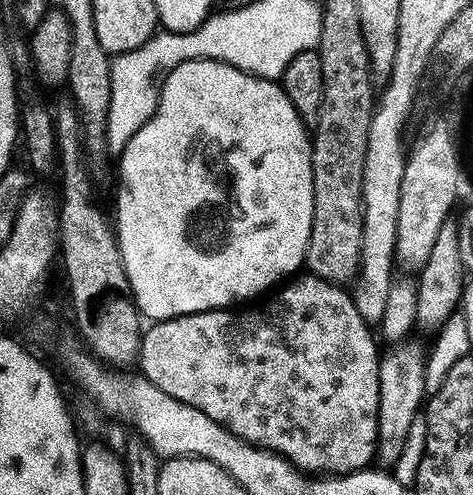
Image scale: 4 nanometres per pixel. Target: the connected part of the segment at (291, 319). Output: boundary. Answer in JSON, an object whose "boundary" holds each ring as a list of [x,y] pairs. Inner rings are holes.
{"boundary":[[[309,272],[303,273],[294,281],[286,284],[291,284],[291,286],[283,285],[281,288],[275,289],[269,296],[263,297],[257,304],[250,304],[245,308],[205,310],[195,314],[181,314],[178,318],[165,318],[162,322],[151,321],[143,329],[142,343],[138,349],[137,365],[142,366],[141,377],[156,384],[156,388],[160,388],[160,392],[168,392],[168,396],[204,412],[204,416],[216,420],[216,424],[220,424],[228,432],[240,436],[240,440],[253,446],[261,446],[263,450],[273,450],[281,458],[286,458],[297,470],[325,472],[330,476],[341,476],[352,474],[356,470],[365,470],[375,461],[378,453],[378,409],[380,408],[378,363],[380,349],[378,350],[373,336],[370,335],[371,327],[357,312],[349,289],[343,288],[337,282],[317,278],[315,274]]]}

